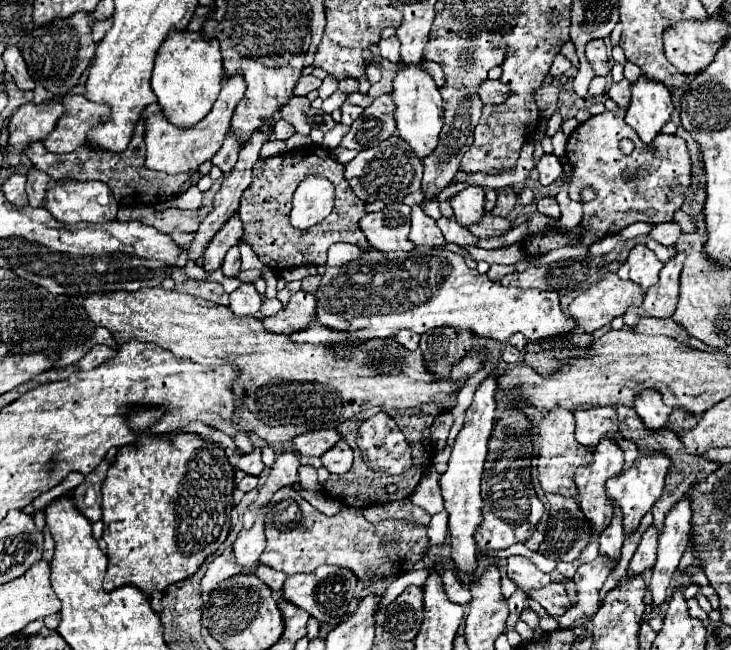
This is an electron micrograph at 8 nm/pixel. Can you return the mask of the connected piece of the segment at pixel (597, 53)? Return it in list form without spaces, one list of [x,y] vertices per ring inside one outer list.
[[[594,39],[586,45],[586,59],[590,61],[596,75],[610,73],[610,57],[608,57],[608,51],[606,51],[606,45],[602,39]]]

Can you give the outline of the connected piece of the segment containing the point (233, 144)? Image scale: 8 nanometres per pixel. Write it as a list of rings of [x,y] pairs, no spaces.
[[[230,129],[228,135],[226,135],[226,139],[224,139],[222,149],[212,157],[212,163],[222,169],[224,177],[232,171],[232,167],[234,167],[234,163],[236,163],[236,159],[238,159],[238,151],[240,151],[238,135],[234,135],[234,131]]]

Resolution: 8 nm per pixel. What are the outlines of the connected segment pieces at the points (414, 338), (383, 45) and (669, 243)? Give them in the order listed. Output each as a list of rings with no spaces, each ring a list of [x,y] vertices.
[[[402,329],[396,334],[395,339],[400,345],[404,345],[406,349],[414,351],[414,349],[418,347],[418,339],[420,339],[420,337],[408,329]]]
[[[394,35],[394,37],[388,37],[388,39],[380,39],[378,49],[380,49],[380,55],[382,55],[384,59],[392,61],[394,65],[400,65],[400,55],[398,55],[398,51],[400,51],[400,41],[398,41],[396,35]]]
[[[674,221],[656,225],[656,227],[650,231],[652,239],[658,241],[658,243],[662,243],[662,245],[666,245],[666,247],[674,247],[674,243],[678,241],[678,235],[682,235],[682,233],[684,233],[682,227],[678,227]]]

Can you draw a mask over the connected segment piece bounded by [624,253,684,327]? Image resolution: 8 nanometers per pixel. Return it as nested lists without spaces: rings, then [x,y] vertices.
[[[674,253],[664,263],[660,271],[660,281],[646,291],[644,303],[638,307],[628,307],[624,315],[624,323],[628,327],[634,327],[640,317],[672,317],[678,303],[682,263],[684,263],[682,253]]]

